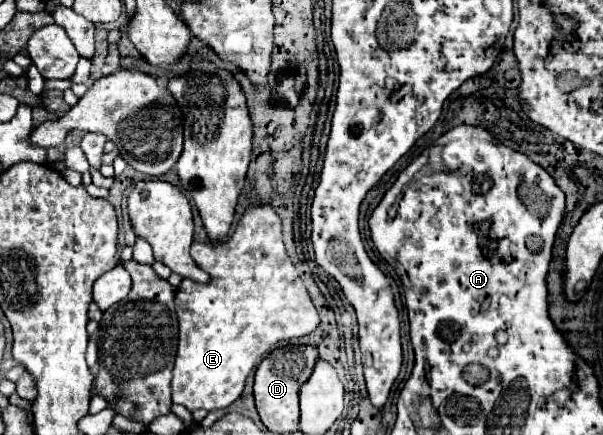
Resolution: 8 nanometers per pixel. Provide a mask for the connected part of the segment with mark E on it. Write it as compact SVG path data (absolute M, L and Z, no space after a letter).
M268 205L250 207L232 237L222 243L194 243L192 259L210 275L206 285L182 281L176 289L176 315L180 325L180 343L174 364L172 401L190 411L218 411L234 403L242 391L250 371L270 353L272 345L284 339L312 333L320 319L312 299L298 277L282 243L282 227L278 215Z

